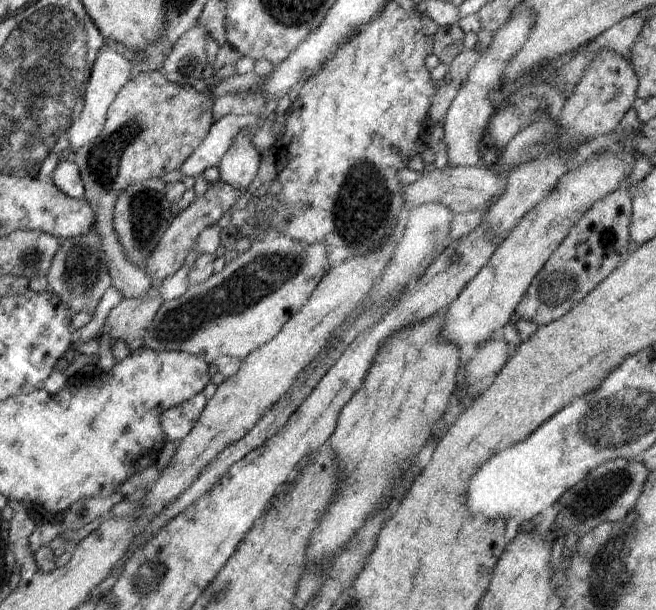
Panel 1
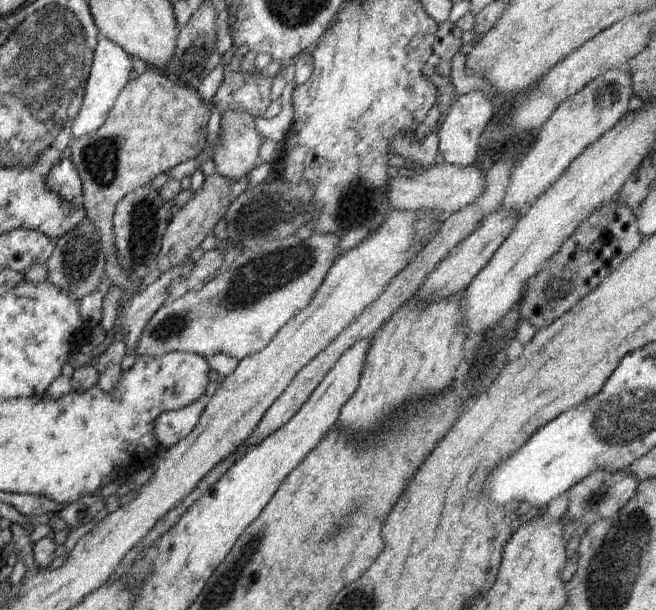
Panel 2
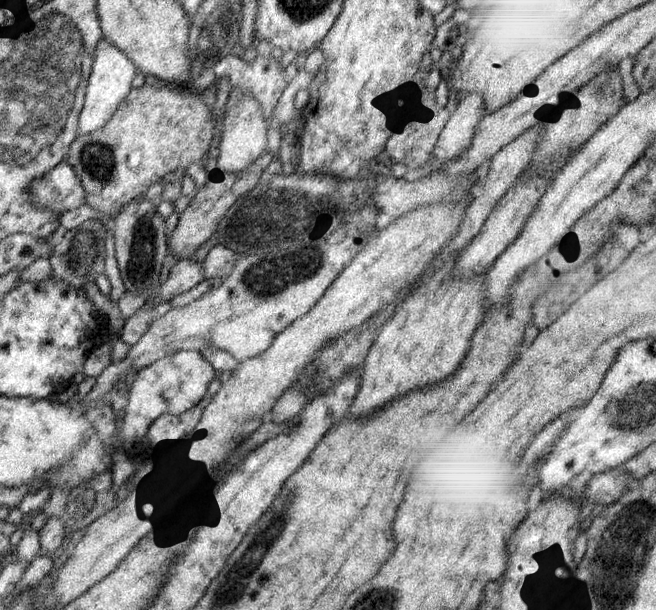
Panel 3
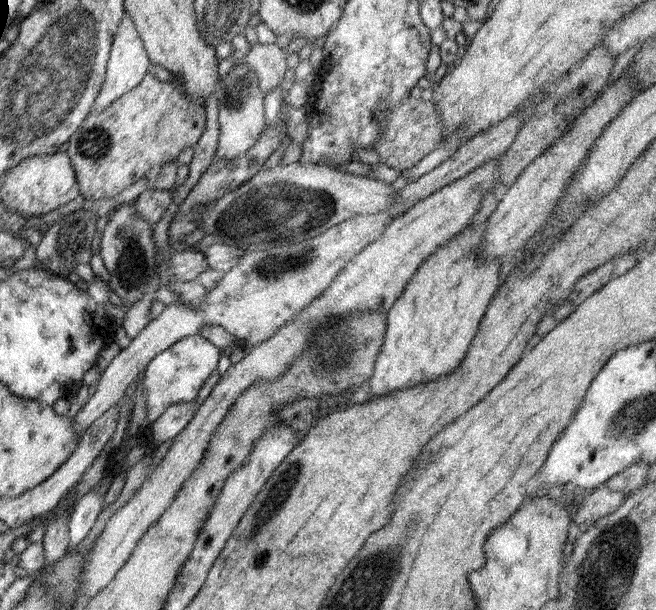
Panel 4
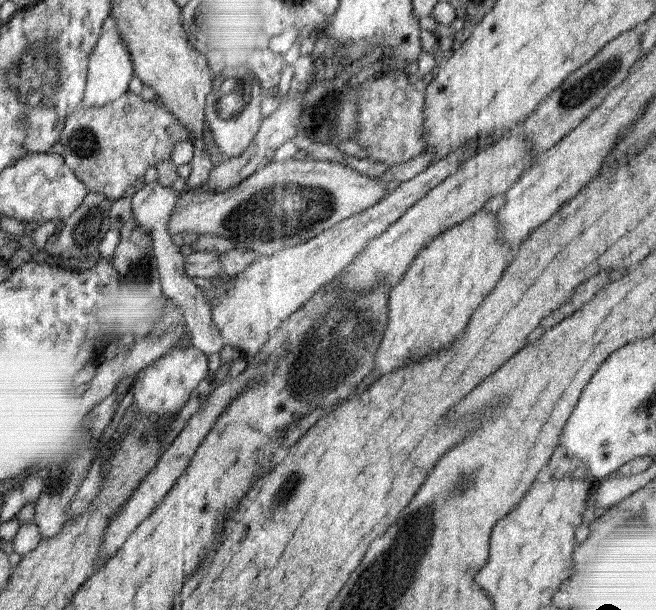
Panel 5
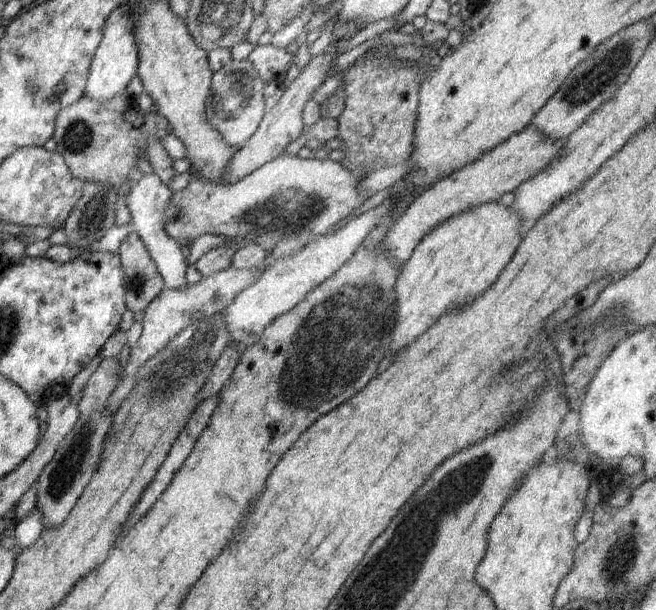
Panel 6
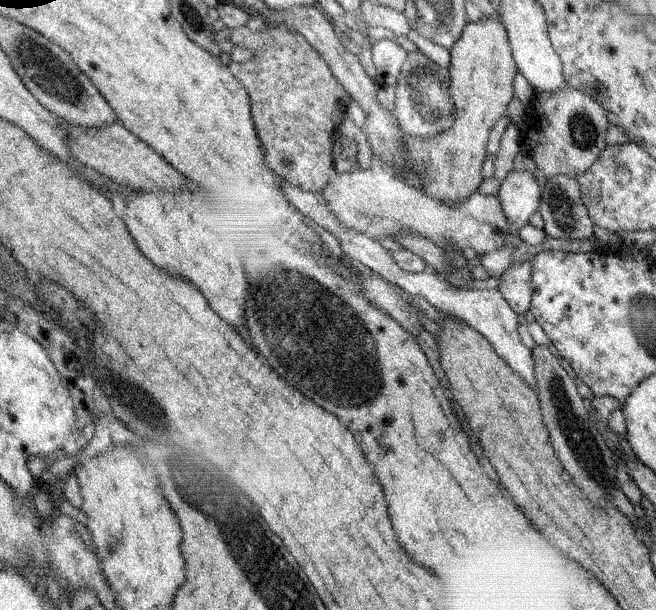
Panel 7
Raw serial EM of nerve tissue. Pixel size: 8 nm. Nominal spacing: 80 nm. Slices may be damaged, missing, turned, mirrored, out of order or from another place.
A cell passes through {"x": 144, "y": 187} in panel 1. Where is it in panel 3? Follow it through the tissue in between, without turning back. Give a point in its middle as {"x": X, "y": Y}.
{"x": 140, "y": 236}

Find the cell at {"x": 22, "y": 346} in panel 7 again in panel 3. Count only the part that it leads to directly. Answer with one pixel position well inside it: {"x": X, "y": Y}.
{"x": 639, "y": 404}

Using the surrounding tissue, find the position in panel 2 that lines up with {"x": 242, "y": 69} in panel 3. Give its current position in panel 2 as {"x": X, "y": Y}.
{"x": 233, "y": 68}

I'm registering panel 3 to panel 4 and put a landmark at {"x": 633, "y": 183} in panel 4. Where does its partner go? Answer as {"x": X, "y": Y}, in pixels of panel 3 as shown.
{"x": 631, "y": 180}

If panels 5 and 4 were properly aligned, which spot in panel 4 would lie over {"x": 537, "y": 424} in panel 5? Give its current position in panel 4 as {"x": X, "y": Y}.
{"x": 533, "y": 430}

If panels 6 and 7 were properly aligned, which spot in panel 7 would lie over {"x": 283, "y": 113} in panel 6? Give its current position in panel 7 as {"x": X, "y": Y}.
{"x": 379, "y": 118}

